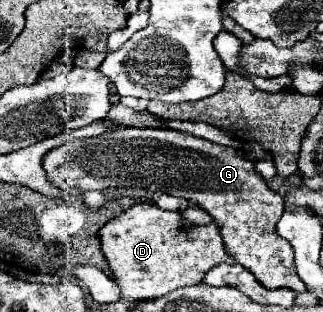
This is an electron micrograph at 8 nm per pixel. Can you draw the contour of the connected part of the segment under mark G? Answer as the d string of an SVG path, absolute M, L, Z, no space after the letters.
M116 128L114 132L70 140L52 148L42 158L42 168L54 186L88 190L106 188L146 188L150 192L166 192L184 196L202 206L218 224L226 250L244 264L256 280L266 288L290 288L306 292L300 280L294 254L288 242L276 234L276 222L284 212L284 198L272 192L266 180L256 174L254 160L246 156L246 148L220 146L192 134L166 128Z

